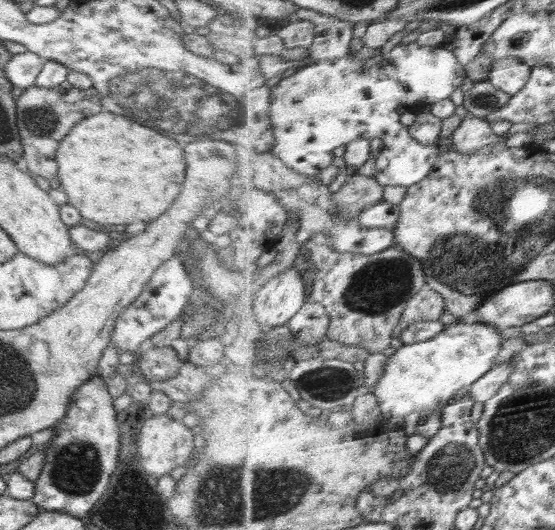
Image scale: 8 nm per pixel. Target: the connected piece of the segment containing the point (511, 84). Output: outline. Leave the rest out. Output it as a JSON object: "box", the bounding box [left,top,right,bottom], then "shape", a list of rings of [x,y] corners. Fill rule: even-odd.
{"box":[490,57,532,96],"shape":[[[505,57],[493,64],[490,81],[512,96],[521,93],[532,79],[532,65],[519,57]]]}

